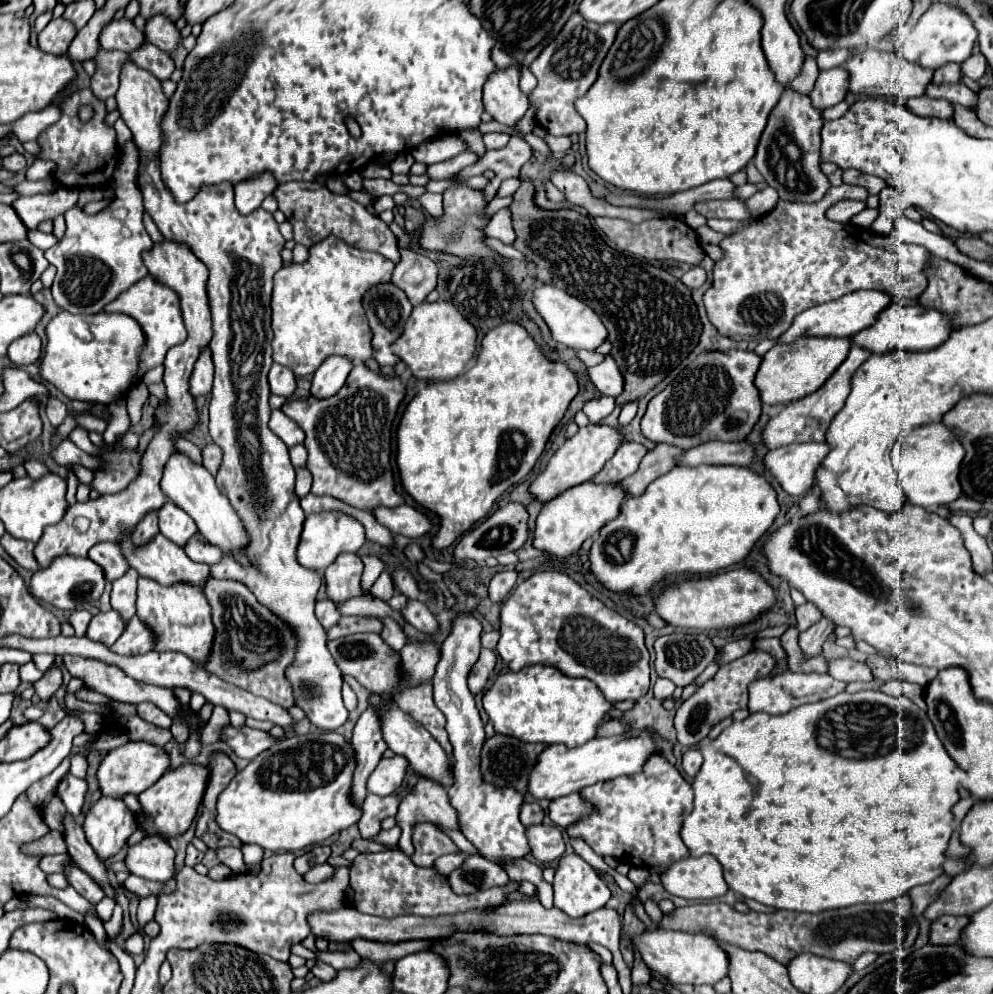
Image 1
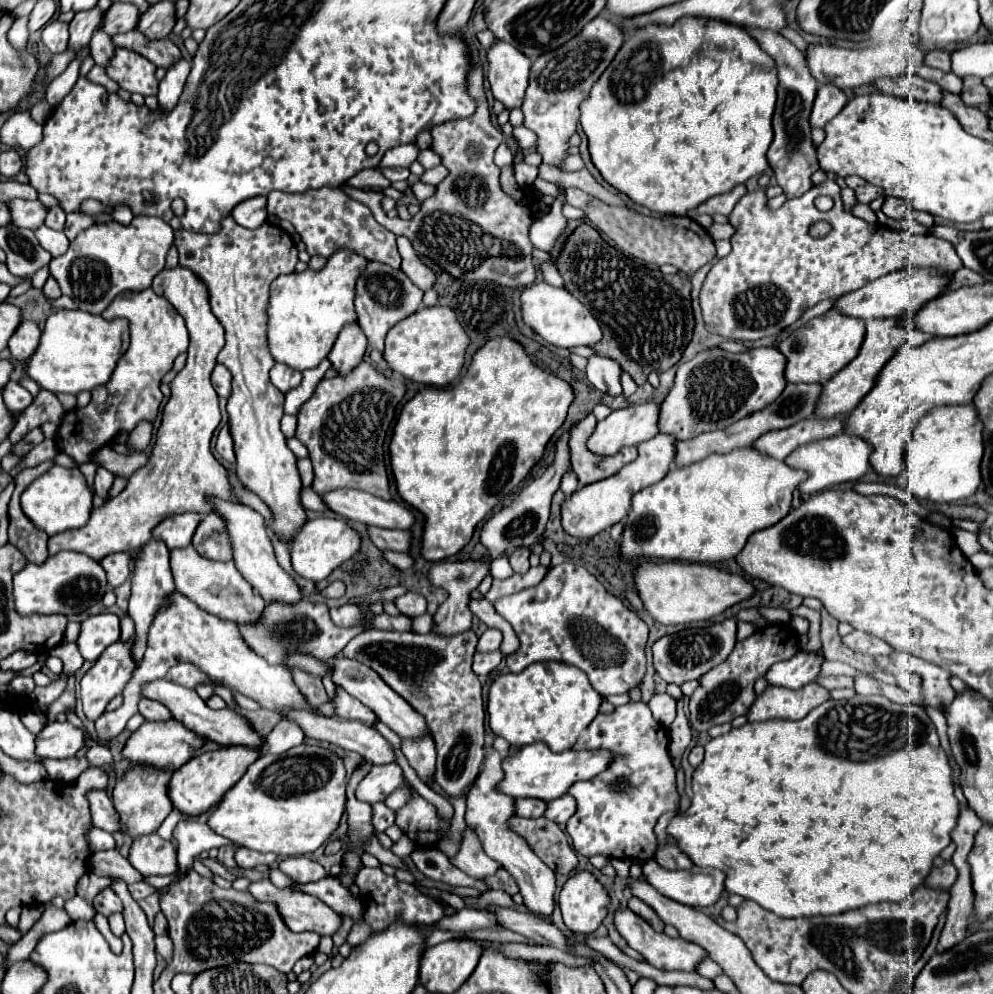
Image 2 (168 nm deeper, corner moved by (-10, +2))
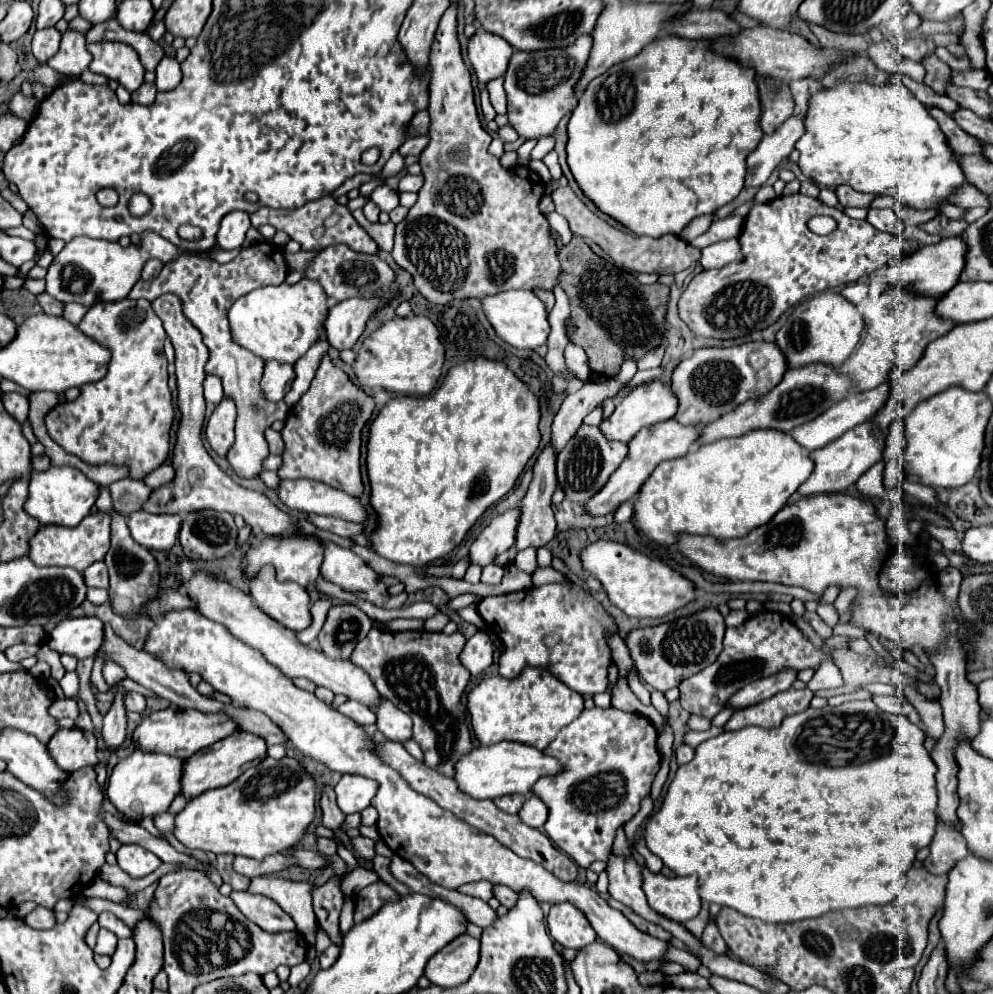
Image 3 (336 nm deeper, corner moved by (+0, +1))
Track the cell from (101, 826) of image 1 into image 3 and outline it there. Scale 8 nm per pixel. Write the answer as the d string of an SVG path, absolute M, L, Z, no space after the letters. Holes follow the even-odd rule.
M136 749L130 757L122 759L110 779L108 779L108 797L114 803L114 807L128 815L132 821L140 819L140 817L154 817L158 813L168 811L170 803L174 801L174 797L182 791L182 769L184 769L184 761L172 755L164 755L164 753L146 753L142 749Z

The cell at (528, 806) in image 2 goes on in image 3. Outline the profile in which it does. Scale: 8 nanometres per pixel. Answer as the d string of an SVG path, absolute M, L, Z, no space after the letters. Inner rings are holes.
M516 793L516 795L504 795L504 797L494 799L494 803L496 803L502 811L506 811L506 813L518 813L524 801L526 801L526 797L520 795L520 793Z

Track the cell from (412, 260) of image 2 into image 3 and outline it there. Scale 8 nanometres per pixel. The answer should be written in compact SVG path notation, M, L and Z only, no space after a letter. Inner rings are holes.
M356 209L352 213L352 217L358 221L360 227L364 227L364 231L376 241L378 249L380 251L392 251L392 243L394 243L394 229L396 225L390 221L390 223L370 223L368 219L364 219L364 215L360 215L360 209Z

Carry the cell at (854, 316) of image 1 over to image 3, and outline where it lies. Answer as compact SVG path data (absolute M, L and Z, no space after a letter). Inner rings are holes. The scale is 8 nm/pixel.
M960 235L956 237L948 237L948 239L942 239L934 245L926 245L918 251L914 251L912 255L904 257L900 263L892 265L892 267L884 267L880 269L872 281L876 281L882 289L886 289L894 279L898 279L900 283L912 283L906 285L910 291L914 291L916 295L936 295L936 297L942 297L944 293L948 293L956 283L958 283L958 277L964 269L964 263L966 263L966 253L968 253L968 247L966 243L960 239Z

